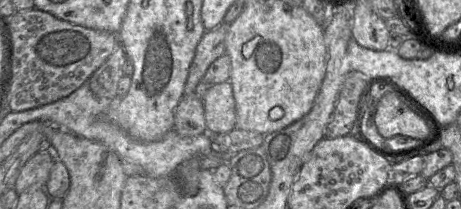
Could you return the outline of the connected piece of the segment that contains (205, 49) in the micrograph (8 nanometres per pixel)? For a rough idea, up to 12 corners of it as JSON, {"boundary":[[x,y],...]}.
{"boundary":[[228,25],[204,33],[184,95],[194,93],[209,66],[226,53]]}

